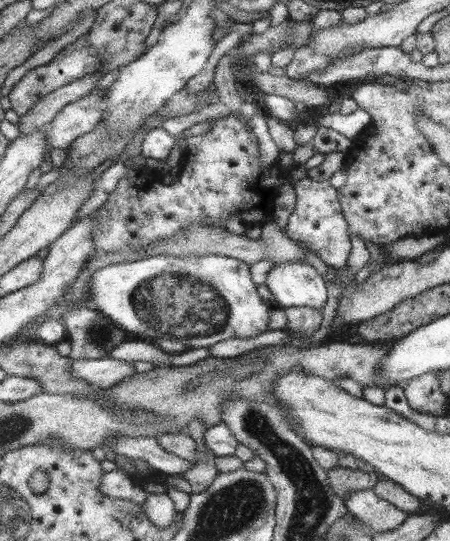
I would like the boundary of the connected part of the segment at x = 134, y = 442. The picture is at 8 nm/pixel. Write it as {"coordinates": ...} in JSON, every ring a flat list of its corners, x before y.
{"coordinates":[[118,435,109,442,116,455,128,459,140,459,162,475,182,474,196,466,198,460,186,461,164,450,155,437,127,437]]}

